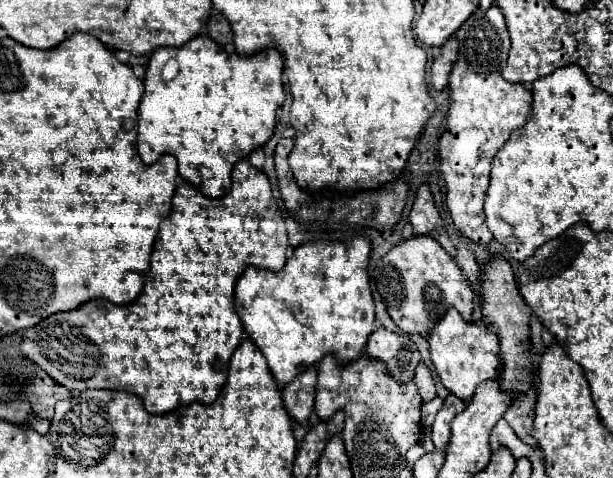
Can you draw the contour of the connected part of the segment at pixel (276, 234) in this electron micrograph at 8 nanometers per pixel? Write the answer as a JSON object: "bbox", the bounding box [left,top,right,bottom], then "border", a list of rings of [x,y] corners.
{"bbox":[20,160,288,416],"border":[[[240,160],[236,164],[236,168],[232,170],[232,188],[224,198],[218,200],[208,200],[206,196],[200,196],[200,192],[196,188],[190,188],[188,184],[182,184],[176,188],[176,194],[172,198],[172,212],[168,216],[168,220],[162,222],[156,244],[154,244],[154,252],[150,258],[150,278],[144,286],[144,292],[130,302],[128,306],[112,306],[106,300],[94,300],[84,304],[84,308],[78,308],[76,312],[60,312],[56,316],[50,316],[48,320],[42,320],[38,326],[28,328],[26,332],[22,330],[22,336],[26,336],[22,340],[20,350],[40,368],[44,368],[58,384],[66,386],[70,392],[80,394],[88,388],[98,388],[98,390],[130,390],[134,392],[138,398],[142,398],[144,408],[156,416],[162,416],[166,412],[172,412],[180,406],[190,406],[192,402],[200,402],[200,404],[212,404],[218,398],[220,388],[226,382],[226,370],[228,370],[228,360],[232,356],[232,352],[238,348],[238,344],[242,342],[242,324],[240,318],[236,316],[234,310],[234,286],[236,280],[240,278],[240,274],[254,266],[260,270],[270,270],[270,272],[280,272],[286,264],[286,250],[288,250],[288,236],[286,236],[286,228],[284,228],[284,218],[280,214],[280,208],[276,204],[276,200],[272,198],[272,186],[270,180],[266,178],[266,174],[262,170],[256,170],[248,160]]]}

